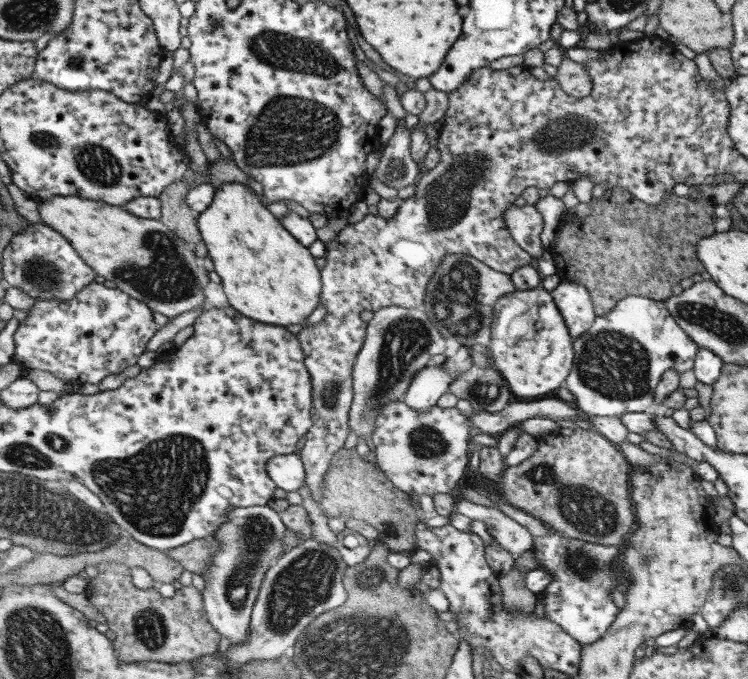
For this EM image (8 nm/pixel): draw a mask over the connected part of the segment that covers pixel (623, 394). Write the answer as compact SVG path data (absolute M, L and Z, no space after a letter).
M638 295L623 297L605 316L597 316L585 334L574 338L575 364L564 386L573 394L575 408L585 417L619 417L630 412L640 413L651 406L655 387L663 373L669 368L675 368L677 374L693 368L697 348L683 329L675 324L663 301Z

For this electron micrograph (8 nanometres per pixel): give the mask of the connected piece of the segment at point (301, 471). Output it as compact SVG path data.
M297 453L274 456L269 462L271 479L285 492L296 492L306 484L306 468L302 455Z

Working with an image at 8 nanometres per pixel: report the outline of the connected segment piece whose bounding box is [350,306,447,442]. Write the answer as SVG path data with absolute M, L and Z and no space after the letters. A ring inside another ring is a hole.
M386 306L373 314L367 323L366 342L354 366L355 398L350 412L350 429L359 442L372 441L383 408L393 400L402 399L413 376L426 368L433 356L447 350L447 340L429 318L425 306Z

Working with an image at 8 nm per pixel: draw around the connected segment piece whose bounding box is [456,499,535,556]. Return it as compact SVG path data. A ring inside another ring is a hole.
M459 499L456 509L457 512L469 516L473 521L481 521L490 525L494 529L496 542L514 556L519 556L527 550L533 551L535 548L531 532L498 508L487 508L487 506L469 502L469 500Z

